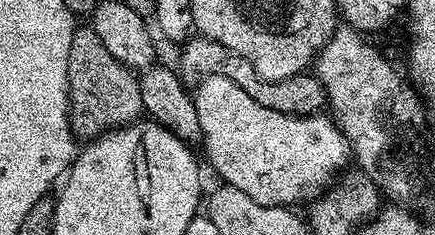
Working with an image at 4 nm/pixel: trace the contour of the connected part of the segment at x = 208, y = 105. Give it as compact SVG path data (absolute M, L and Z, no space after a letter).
M210 77L208 93L196 94L197 114L201 137L205 141L205 153L215 172L226 185L233 185L260 205L296 206L296 201L313 203L333 181L333 176L350 164L349 144L335 124L334 118L320 115L300 116L282 112L280 108L261 106L241 87L223 77Z

